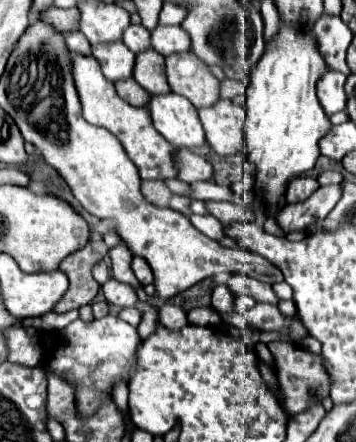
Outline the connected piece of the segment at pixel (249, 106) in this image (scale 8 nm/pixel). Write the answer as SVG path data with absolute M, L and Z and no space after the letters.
M280 20L278 34L272 36L272 40L266 44L264 54L260 56L260 62L252 68L250 74L250 86L246 90L246 158L256 162L256 184L260 188L260 194L268 202L276 202L284 196L286 184L290 178L310 170L316 164L316 158L320 156L318 142L320 138L332 128L332 122L324 114L318 98L316 98L316 84L320 76L324 76L326 62L318 50L318 42L314 38L312 30L304 30L302 26L292 26Z

